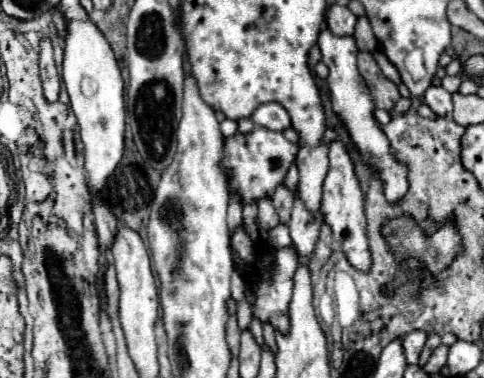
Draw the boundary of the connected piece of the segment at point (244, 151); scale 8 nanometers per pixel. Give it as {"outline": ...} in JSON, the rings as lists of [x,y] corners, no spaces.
{"outline":[[[256,126],[248,134],[236,132],[234,136],[224,138],[224,156],[222,156],[220,166],[226,172],[228,190],[240,192],[242,204],[258,202],[266,196],[272,196],[274,190],[284,182],[284,176],[286,176],[288,168],[292,166],[296,152],[298,152],[298,146],[288,142],[282,136],[282,132],[266,130],[260,126]]]}

